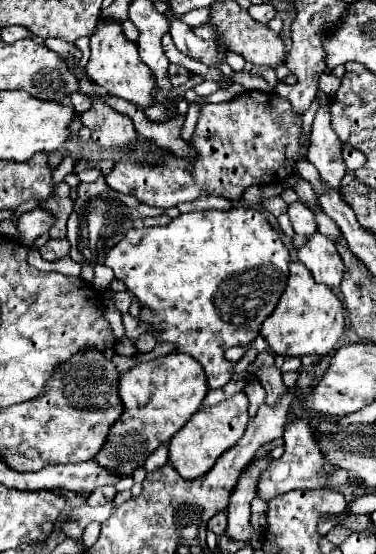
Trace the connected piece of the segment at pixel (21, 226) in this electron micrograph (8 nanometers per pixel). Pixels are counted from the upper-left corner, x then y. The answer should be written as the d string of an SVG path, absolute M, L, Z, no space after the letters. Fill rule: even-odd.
M34 208L34 210L30 210L30 212L24 212L24 214L18 218L18 222L16 222L20 242L22 242L26 248L30 248L40 234L48 232L48 228L52 226L52 222L54 222L54 218L52 218L48 212L44 212L42 208Z

